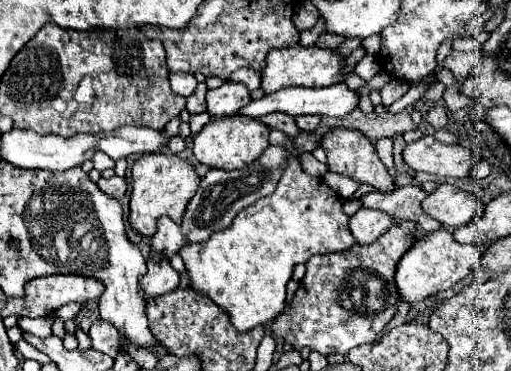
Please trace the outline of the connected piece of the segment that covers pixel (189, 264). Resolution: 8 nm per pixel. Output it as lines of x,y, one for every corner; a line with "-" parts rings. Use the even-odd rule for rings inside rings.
291,159
271,195
239,211
231,227
217,231
207,241
181,247
179,255
185,261
189,287
211,297
227,311
233,327
245,333
281,315
285,285
297,263
307,263
315,253
339,253
355,245
347,223
339,195
323,179
307,175
299,159

